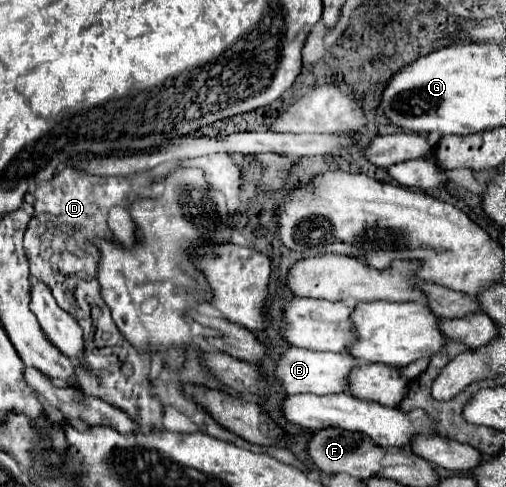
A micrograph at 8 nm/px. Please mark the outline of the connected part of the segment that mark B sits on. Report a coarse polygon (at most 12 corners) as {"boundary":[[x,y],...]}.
{"boundary":[[287,348],[275,378],[287,394],[343,392],[347,352]]}

